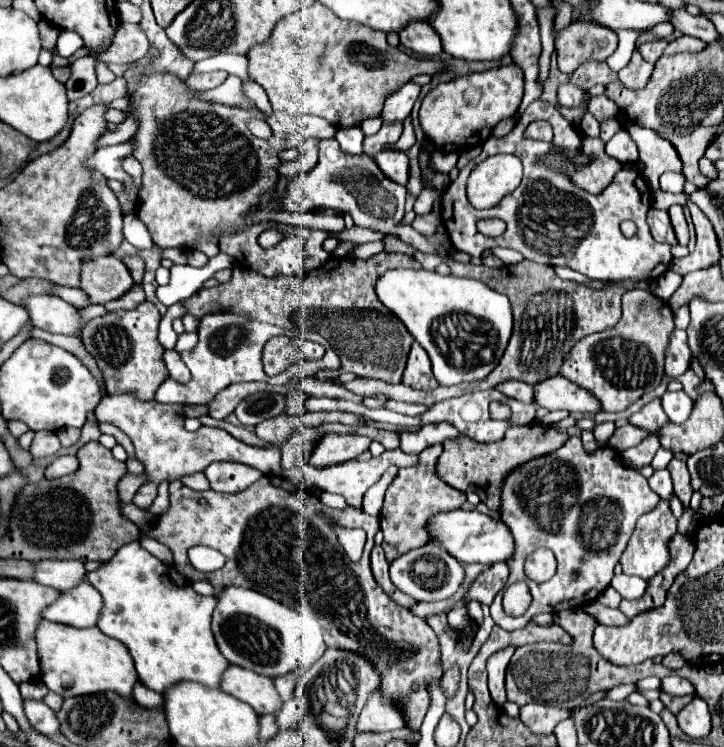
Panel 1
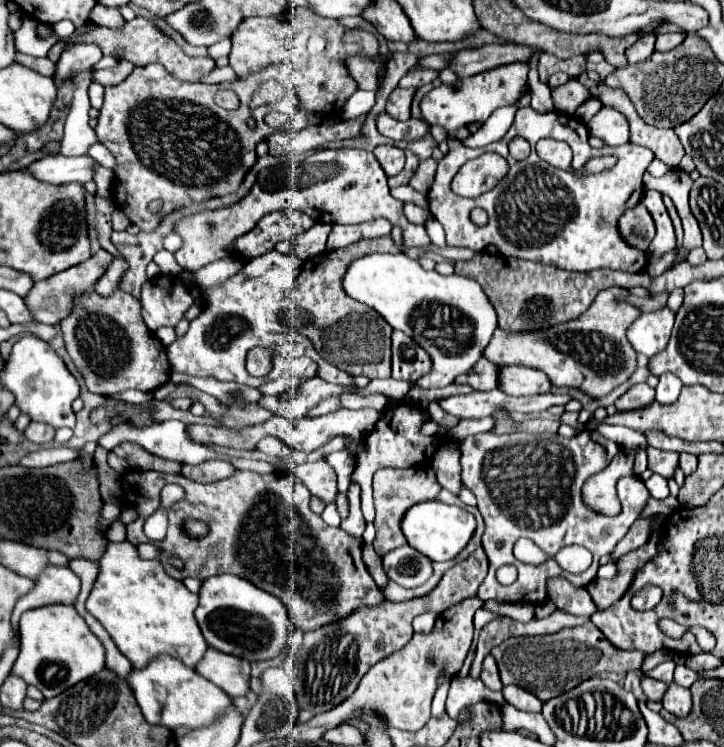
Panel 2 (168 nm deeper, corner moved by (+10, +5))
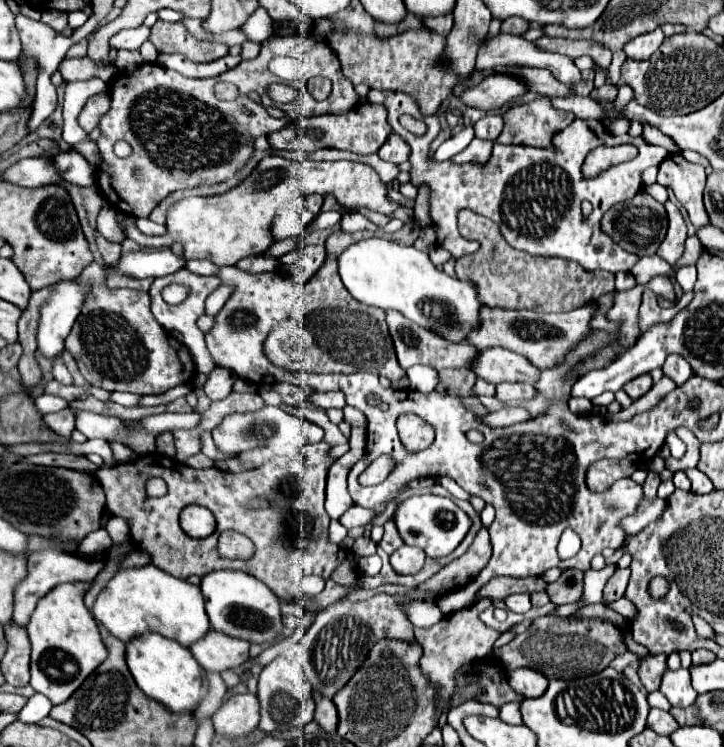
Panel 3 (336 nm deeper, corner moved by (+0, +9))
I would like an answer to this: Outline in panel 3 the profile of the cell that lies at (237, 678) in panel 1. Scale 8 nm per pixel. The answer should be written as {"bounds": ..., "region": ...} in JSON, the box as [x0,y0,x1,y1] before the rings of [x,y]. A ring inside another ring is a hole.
{"bounds":[190,629,250,673],"region":[[[210,629],[208,635],[190,645],[190,651],[206,671],[222,673],[248,661],[248,647],[250,643],[242,639],[230,639],[230,635],[218,635]]]}

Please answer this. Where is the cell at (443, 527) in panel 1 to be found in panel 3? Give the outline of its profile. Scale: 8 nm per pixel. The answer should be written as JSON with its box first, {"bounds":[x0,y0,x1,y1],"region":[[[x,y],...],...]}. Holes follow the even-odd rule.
{"bounds":[394,495,470,557],"region":[[[416,495],[400,501],[394,511],[394,523],[402,541],[406,545],[416,545],[424,549],[428,557],[450,555],[470,529],[468,515],[452,499],[436,497],[436,495]]]}

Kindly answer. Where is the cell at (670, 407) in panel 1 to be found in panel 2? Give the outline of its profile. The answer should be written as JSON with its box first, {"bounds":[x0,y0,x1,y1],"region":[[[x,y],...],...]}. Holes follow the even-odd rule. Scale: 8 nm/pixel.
{"bounds":[656,373,682,405],"region":[[[664,373],[660,375],[660,383],[656,387],[656,401],[662,405],[676,403],[680,389],[682,389],[682,381],[672,373]]]}

